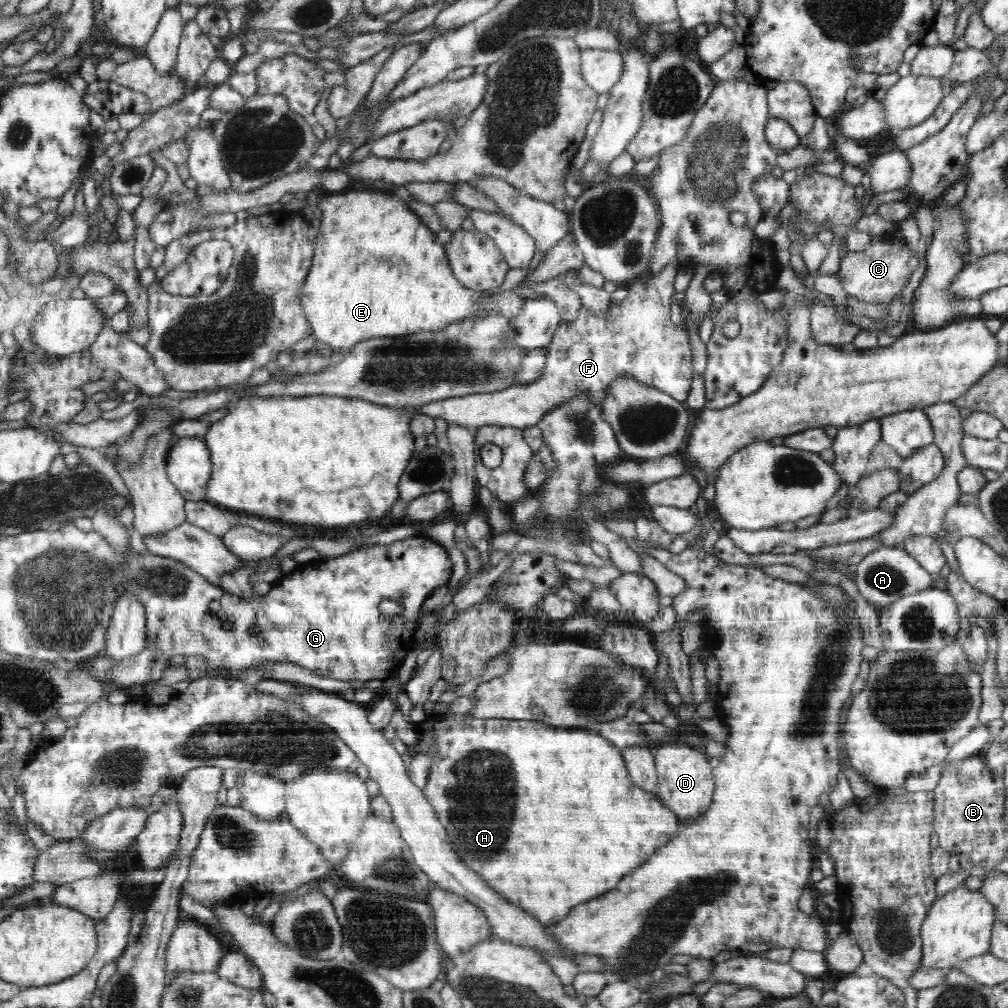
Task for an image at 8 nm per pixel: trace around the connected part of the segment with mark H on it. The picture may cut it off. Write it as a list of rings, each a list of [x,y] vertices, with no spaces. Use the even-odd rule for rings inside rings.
[[[450,712],[436,718],[431,726],[431,732],[433,732],[433,752],[435,755],[431,762],[423,793],[426,800],[432,805],[442,826],[446,829],[450,843],[457,848],[458,856],[462,862],[482,875],[491,889],[500,893],[510,903],[514,903],[536,917],[545,926],[554,926],[560,920],[564,920],[566,914],[574,906],[588,902],[590,898],[596,898],[600,894],[606,894],[608,890],[614,890],[626,874],[630,874],[638,866],[642,866],[656,850],[660,850],[669,841],[673,841],[675,834],[680,831],[681,826],[676,814],[658,796],[654,796],[655,793],[646,792],[632,784],[629,772],[626,772],[627,768],[621,749],[614,746],[602,735],[598,736],[598,732],[592,734],[588,730],[560,730],[560,728],[548,728],[548,726],[534,721],[476,718],[470,713],[452,714]],[[512,758],[514,758],[514,768],[502,766],[502,760],[504,760],[504,764],[506,764],[506,760],[510,764]]]

